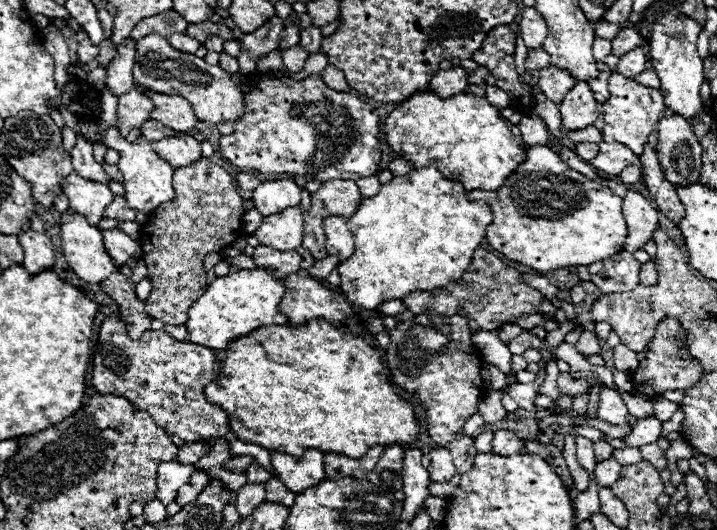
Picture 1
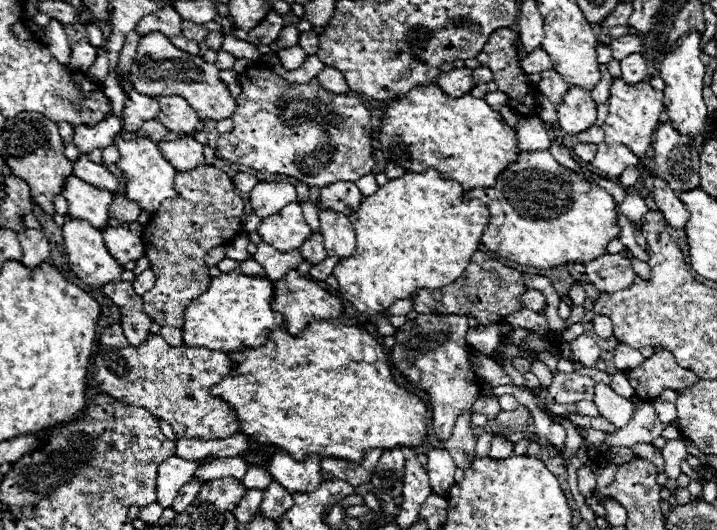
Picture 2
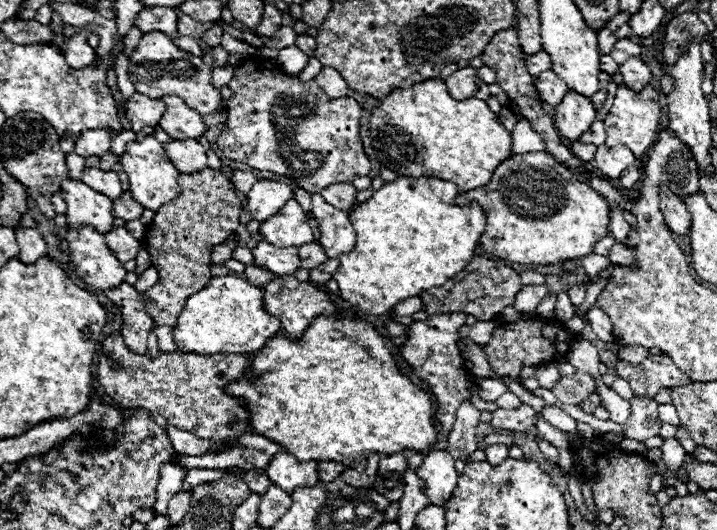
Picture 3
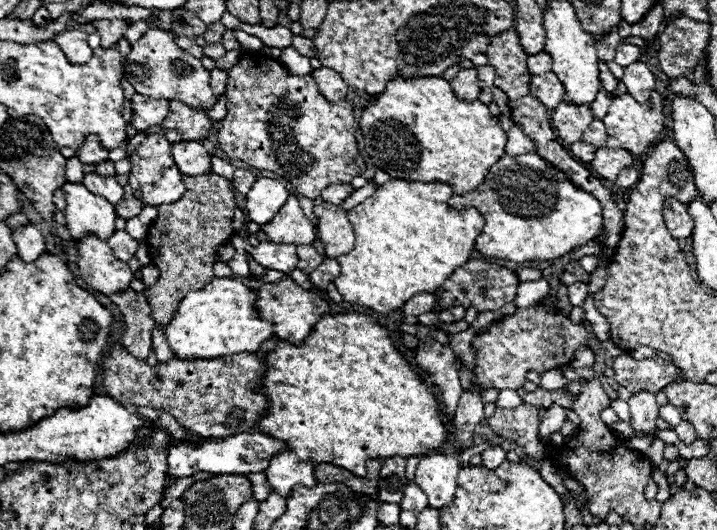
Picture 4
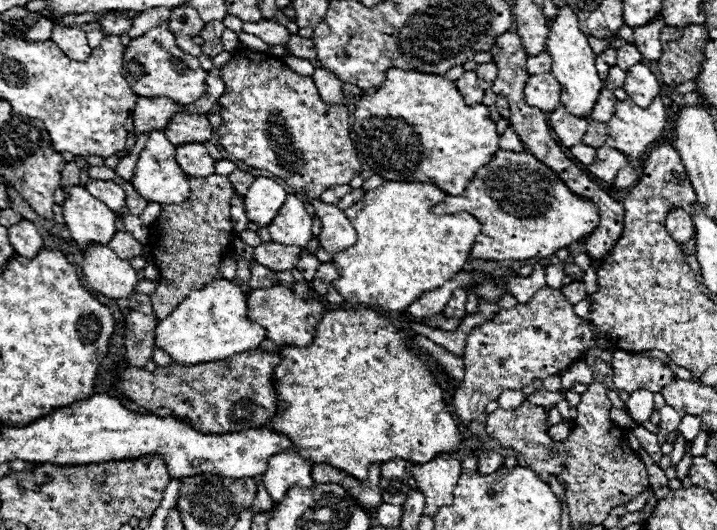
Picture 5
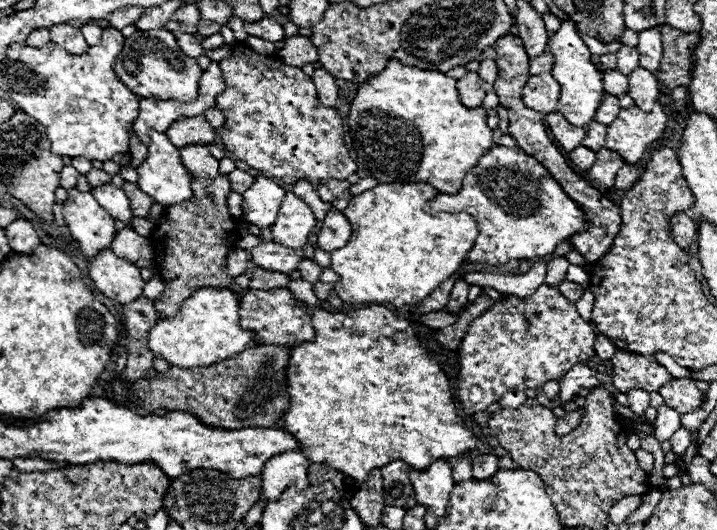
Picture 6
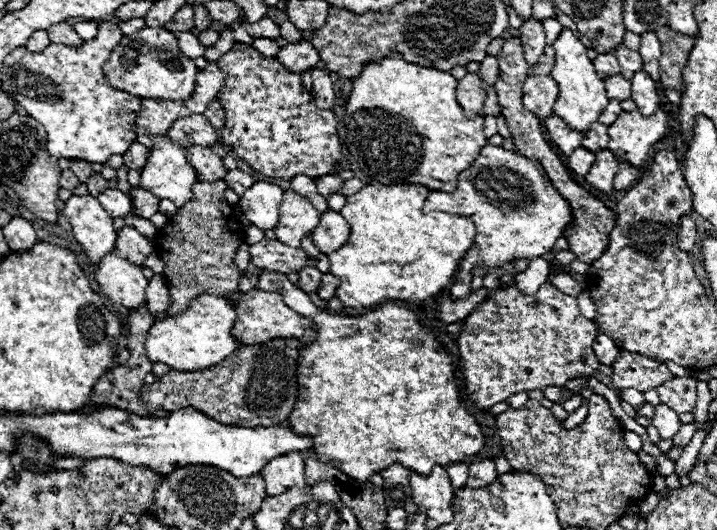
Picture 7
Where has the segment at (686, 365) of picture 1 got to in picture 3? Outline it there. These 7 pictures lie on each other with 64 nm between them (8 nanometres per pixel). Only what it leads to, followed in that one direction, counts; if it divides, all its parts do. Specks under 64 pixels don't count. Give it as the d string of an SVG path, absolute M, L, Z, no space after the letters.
M668 354L662 356L648 356L640 364L628 364L624 360L616 362L616 374L626 380L634 394L638 396L656 396L662 388L674 388L684 386L692 382L680 368L674 366L674 362L668 358Z

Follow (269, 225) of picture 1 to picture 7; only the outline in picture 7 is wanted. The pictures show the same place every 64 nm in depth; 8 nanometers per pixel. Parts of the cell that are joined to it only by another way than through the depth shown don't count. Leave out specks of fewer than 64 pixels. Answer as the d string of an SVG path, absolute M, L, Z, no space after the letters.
M284 190L280 212L282 220L278 222L278 228L274 228L274 232L280 242L292 248L298 248L302 238L320 224L318 210L310 204L308 198L296 194L294 190Z

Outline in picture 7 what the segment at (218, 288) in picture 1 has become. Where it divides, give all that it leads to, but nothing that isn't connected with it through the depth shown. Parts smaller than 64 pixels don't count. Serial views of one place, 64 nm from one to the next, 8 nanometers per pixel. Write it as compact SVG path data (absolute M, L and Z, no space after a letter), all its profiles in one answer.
M208 294L196 296L186 312L156 320L146 336L146 352L152 364L166 364L178 372L196 372L210 368L230 356L240 344L230 336L230 328L236 320L236 310L226 298L216 298Z

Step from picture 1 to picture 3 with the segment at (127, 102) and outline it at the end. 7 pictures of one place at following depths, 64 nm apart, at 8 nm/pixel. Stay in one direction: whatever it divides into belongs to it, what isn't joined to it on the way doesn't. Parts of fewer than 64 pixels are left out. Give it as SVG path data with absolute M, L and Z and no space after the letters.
M134 92L126 104L126 118L130 120L132 130L140 132L144 126L156 126L164 116L164 110L166 106L162 104L162 100Z

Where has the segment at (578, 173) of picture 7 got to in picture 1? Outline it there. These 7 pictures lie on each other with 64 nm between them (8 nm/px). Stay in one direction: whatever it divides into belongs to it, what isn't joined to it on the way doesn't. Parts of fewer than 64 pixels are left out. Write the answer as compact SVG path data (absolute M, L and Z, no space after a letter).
M590 142L576 144L576 146L574 146L574 152L576 152L578 158L582 158L584 162L590 162L590 160L596 158L596 154L598 154L598 144L590 144Z

